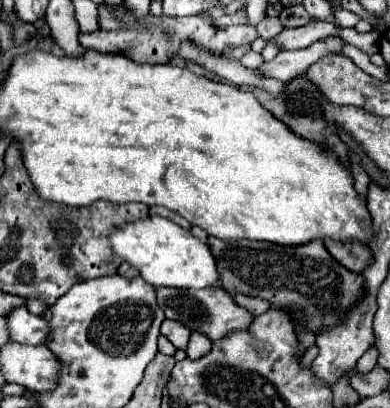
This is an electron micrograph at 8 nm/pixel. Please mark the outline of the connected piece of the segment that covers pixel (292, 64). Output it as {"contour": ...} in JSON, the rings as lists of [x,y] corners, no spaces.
{"contour":[[[326,36],[326,38],[316,40],[308,48],[280,52],[272,62],[260,66],[260,74],[268,74],[284,82],[290,82],[292,78],[306,72],[306,68],[318,62],[322,56],[342,54],[342,48],[344,48],[344,40],[330,40],[330,36]]]}

